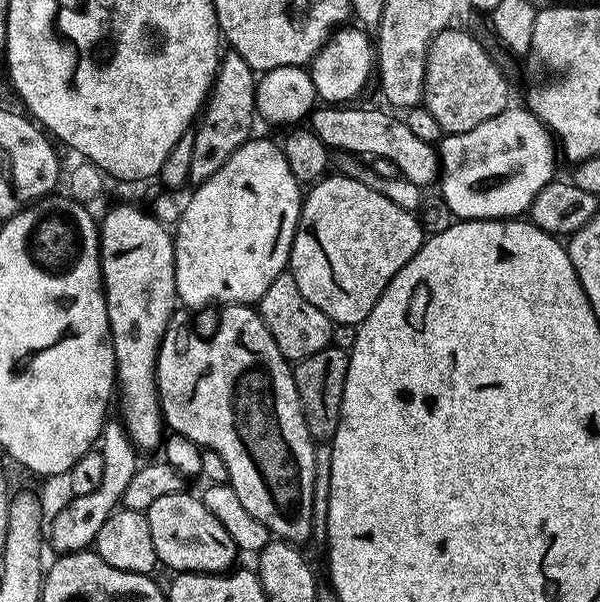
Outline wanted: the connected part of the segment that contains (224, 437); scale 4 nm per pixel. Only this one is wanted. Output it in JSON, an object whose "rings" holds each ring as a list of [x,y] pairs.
{"rings":[[[225,304],[218,309],[219,325],[215,328],[215,333],[206,340],[203,336],[198,336],[191,328],[168,327],[166,334],[163,336],[163,347],[159,350],[159,359],[157,361],[157,379],[159,381],[159,395],[161,397],[161,407],[165,413],[165,424],[172,433],[185,436],[195,444],[202,446],[204,449],[216,452],[223,459],[223,464],[227,467],[226,479],[229,481],[231,488],[241,498],[241,503],[245,505],[245,510],[257,518],[257,522],[264,524],[272,537],[286,540],[288,544],[303,546],[307,539],[312,539],[312,530],[314,524],[314,478],[317,471],[315,465],[315,448],[316,441],[311,439],[309,430],[305,426],[305,414],[297,394],[295,385],[295,373],[292,365],[277,350],[277,344],[273,342],[273,336],[265,326],[265,322],[259,316],[254,307],[246,304]]]}

